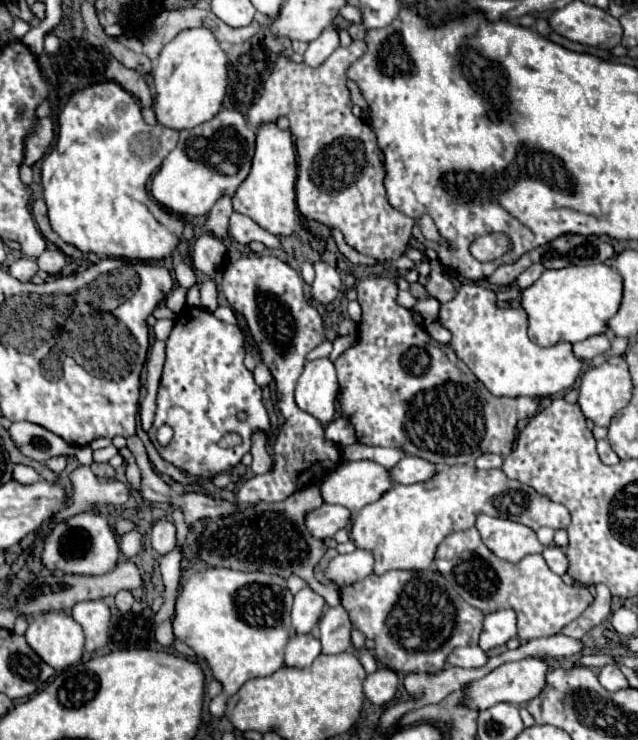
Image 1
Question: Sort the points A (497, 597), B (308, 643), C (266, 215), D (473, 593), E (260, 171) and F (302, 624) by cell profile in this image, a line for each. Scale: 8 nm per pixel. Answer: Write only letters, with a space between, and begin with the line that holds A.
A D
B
C E
F

